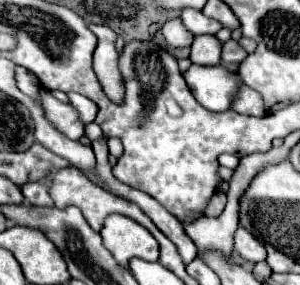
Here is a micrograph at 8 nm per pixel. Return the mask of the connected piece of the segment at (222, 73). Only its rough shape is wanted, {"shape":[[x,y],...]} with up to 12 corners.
{"shape":[[190,65],[184,79],[208,111],[232,109],[242,79],[224,65]]}

